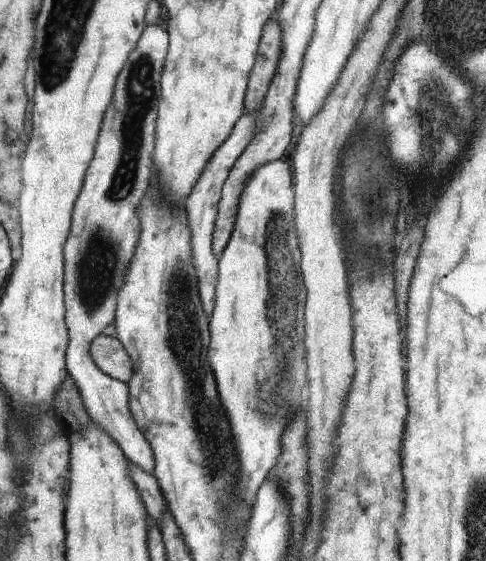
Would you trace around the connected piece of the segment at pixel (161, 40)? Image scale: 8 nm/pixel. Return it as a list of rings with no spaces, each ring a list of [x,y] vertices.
[[[158,24],[146,26],[137,48],[118,76],[95,156],[73,211],[71,234],[64,251],[64,290],[70,336],[65,362],[69,364],[71,380],[79,388],[90,419],[114,438],[131,464],[147,474],[154,473],[154,452],[130,413],[128,384],[99,370],[92,359],[90,346],[107,327],[115,323],[117,299],[125,284],[124,274],[140,239],[139,207],[153,178],[151,157],[156,137],[161,75],[167,53],[166,30]]]

